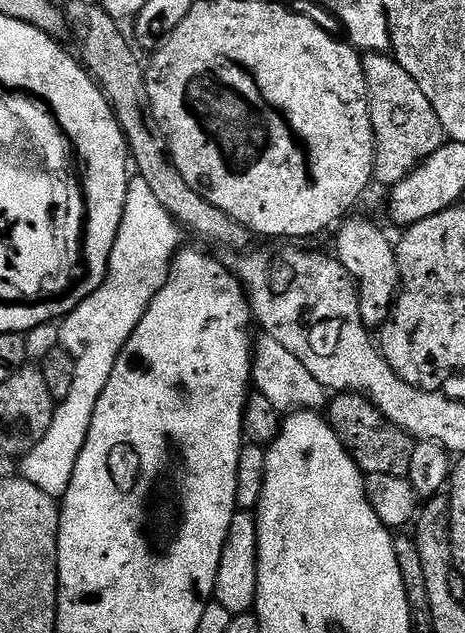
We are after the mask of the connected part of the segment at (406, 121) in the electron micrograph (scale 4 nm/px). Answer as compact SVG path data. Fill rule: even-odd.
M368 52L362 57L367 83L367 99L371 102L371 121L375 131L374 183L393 186L410 174L421 161L429 158L445 143L445 133L437 110L425 98L421 86L413 82L413 74L387 52Z

